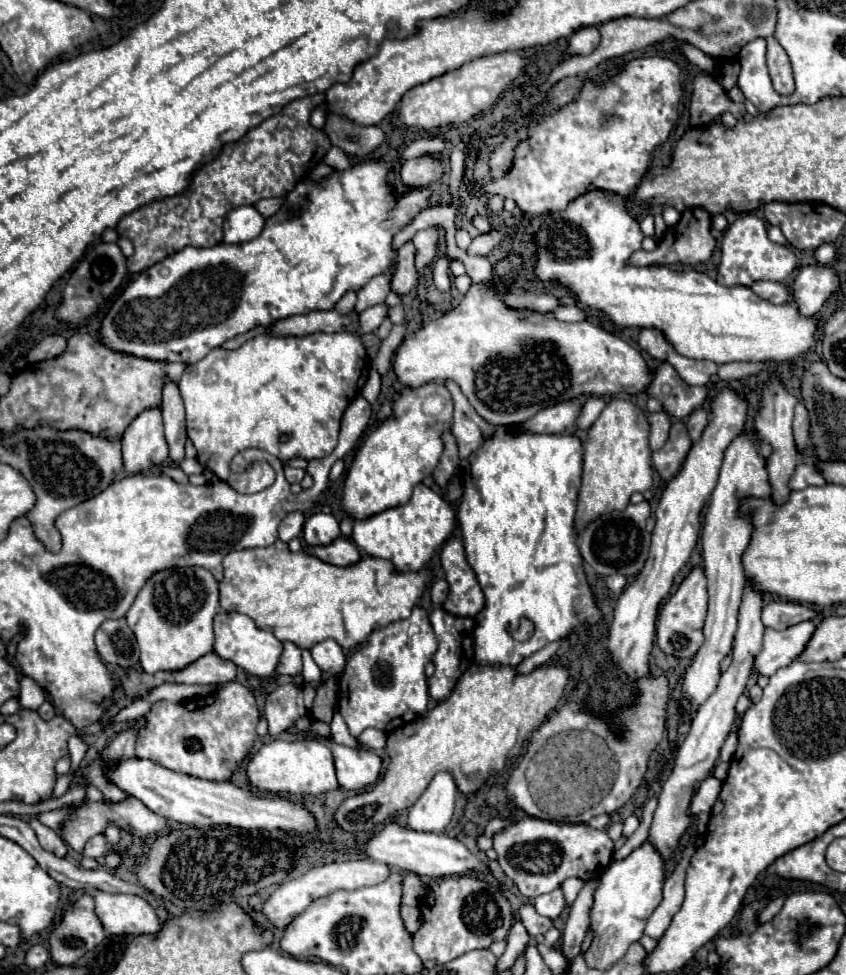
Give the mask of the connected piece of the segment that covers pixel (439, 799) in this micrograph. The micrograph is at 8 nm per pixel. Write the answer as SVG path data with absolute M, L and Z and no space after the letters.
M440 772L414 802L408 814L408 826L418 832L442 832L454 814L456 782L452 772Z

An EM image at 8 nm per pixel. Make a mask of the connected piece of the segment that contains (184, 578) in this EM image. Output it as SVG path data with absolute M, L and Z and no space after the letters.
M168 568L154 572L126 614L126 622L140 648L142 668L148 674L158 670L180 670L212 652L212 618L216 612L218 582L204 568Z

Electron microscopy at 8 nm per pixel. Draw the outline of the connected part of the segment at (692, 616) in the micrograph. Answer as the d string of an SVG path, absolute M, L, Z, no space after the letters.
M694 566L692 572L682 580L678 590L666 600L666 604L662 606L662 610L658 614L656 640L658 640L658 646L666 654L670 654L674 658L692 658L698 652L698 648L702 646L702 640L704 640L702 626L704 626L704 618L706 618L706 604L708 604L706 576L702 572L702 566Z

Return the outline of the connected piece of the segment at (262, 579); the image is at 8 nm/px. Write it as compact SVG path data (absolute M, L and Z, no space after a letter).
M282 540L266 548L230 552L224 572L220 606L226 612L250 616L258 628L272 632L278 640L290 640L298 648L334 638L344 650L366 644L370 632L394 620L406 620L434 576L430 568L398 572L390 560L368 554L356 564L340 568L304 552L288 552L288 544Z

